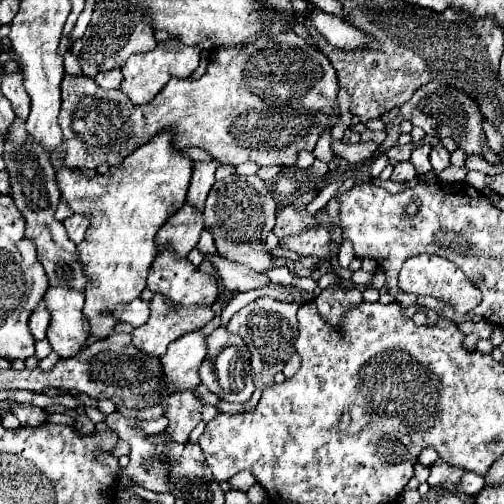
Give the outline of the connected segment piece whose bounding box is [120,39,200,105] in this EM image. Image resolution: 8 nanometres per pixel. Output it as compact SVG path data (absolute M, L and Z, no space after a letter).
M168 39L164 43L158 43L156 49L148 51L148 53L132 55L128 59L128 63L122 67L124 81L122 81L122 87L120 89L132 99L132 103L142 105L142 103L152 101L156 97L156 93L168 83L170 77L188 79L190 73L198 67L198 63L200 63L200 47L198 45L186 47L178 39Z

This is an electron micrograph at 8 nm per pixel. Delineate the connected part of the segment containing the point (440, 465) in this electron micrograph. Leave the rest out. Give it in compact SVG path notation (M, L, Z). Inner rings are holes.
M438 459L434 465L430 465L430 477L428 477L428 485L442 485L442 483L460 483L460 477L464 475L464 471L460 471L458 467L452 467L448 463L444 463L442 459Z

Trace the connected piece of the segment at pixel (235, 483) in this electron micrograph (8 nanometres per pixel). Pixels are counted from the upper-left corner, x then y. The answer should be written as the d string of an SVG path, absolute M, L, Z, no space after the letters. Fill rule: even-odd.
M242 471L238 475L234 475L232 481L228 481L232 489L240 489L240 491L246 491L248 487L252 487L256 483L256 477L252 471Z

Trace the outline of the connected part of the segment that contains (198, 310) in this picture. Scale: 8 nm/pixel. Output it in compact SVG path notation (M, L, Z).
M156 293L150 301L150 319L136 327L134 333L132 333L132 343L144 351L144 353L150 353L150 355L164 355L164 351L168 349L168 345L172 341L176 341L178 337L190 333L190 331L196 331L196 329L202 329L210 319L214 317L214 311L210 307L176 307L172 301L168 301L164 295Z

